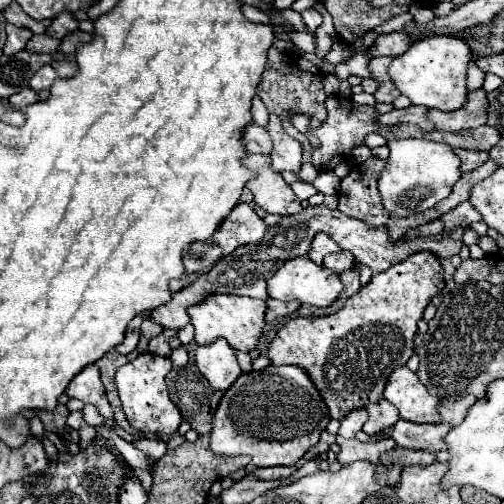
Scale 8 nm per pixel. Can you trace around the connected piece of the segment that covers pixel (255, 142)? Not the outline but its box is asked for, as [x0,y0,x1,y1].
[241,123,271,155]

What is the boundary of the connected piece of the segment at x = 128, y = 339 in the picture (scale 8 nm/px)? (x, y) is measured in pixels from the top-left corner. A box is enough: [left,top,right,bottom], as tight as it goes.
[115,317,145,355]

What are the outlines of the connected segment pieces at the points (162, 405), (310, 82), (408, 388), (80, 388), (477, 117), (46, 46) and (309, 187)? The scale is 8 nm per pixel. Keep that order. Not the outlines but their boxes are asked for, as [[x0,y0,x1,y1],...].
[[115,353,181,435],[259,49,327,121],[383,367,441,425],[65,365,113,429],[425,89,485,131],[25,33,61,53],[291,182,318,200]]

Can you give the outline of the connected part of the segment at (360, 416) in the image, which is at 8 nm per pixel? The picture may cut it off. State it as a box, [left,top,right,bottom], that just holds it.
[338,409,367,439]

